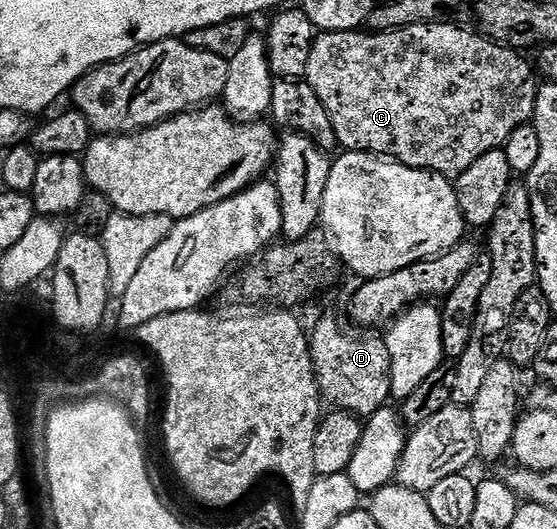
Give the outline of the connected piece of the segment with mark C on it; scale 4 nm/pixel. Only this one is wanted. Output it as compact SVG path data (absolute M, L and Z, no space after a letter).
M436 21L430 25L412 25L402 29L392 29L386 33L372 31L335 31L334 33L318 32L313 39L311 59L307 80L315 87L315 95L323 99L323 107L327 107L327 115L331 115L331 127L335 127L337 144L342 150L350 153L375 153L386 159L400 161L402 165L410 165L416 169L429 169L432 173L441 173L444 177L456 179L475 159L487 155L487 151L500 149L519 127L530 124L535 111L537 98L538 74L524 61L522 54L508 45L490 41L488 37L474 31L472 28L456 23Z

